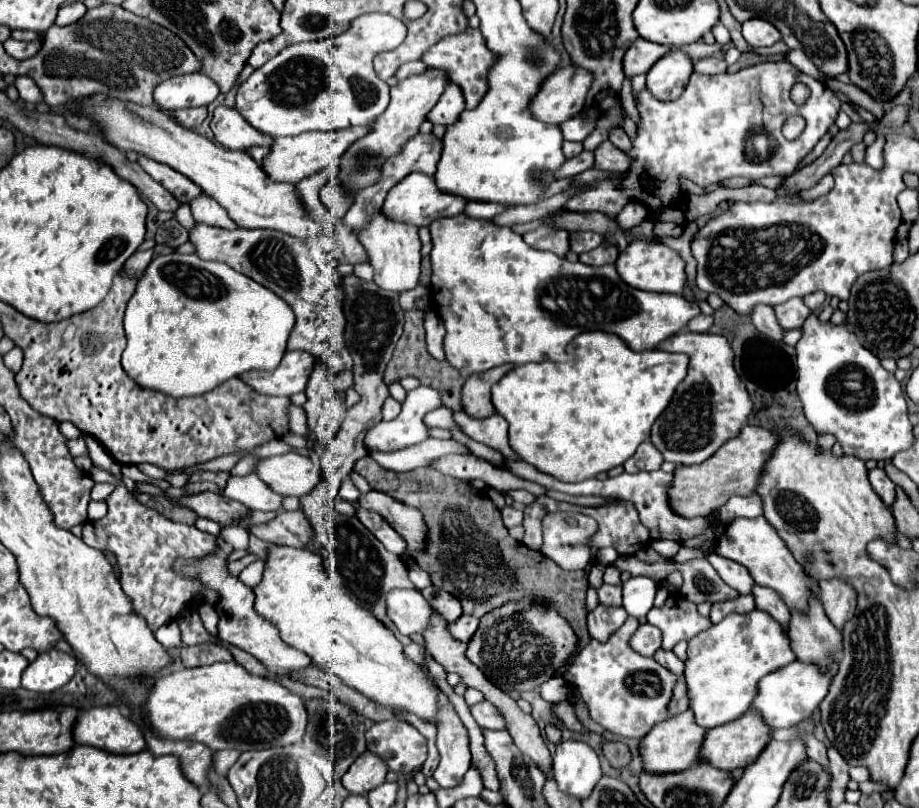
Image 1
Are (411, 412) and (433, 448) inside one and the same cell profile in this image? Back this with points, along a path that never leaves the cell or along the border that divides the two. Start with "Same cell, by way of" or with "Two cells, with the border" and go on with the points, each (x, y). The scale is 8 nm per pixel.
Two cells, with the border (366, 449), (380, 451), (402, 450), (403, 448), (414, 446), (416, 443), (425, 442), (425, 440), (429, 438)

